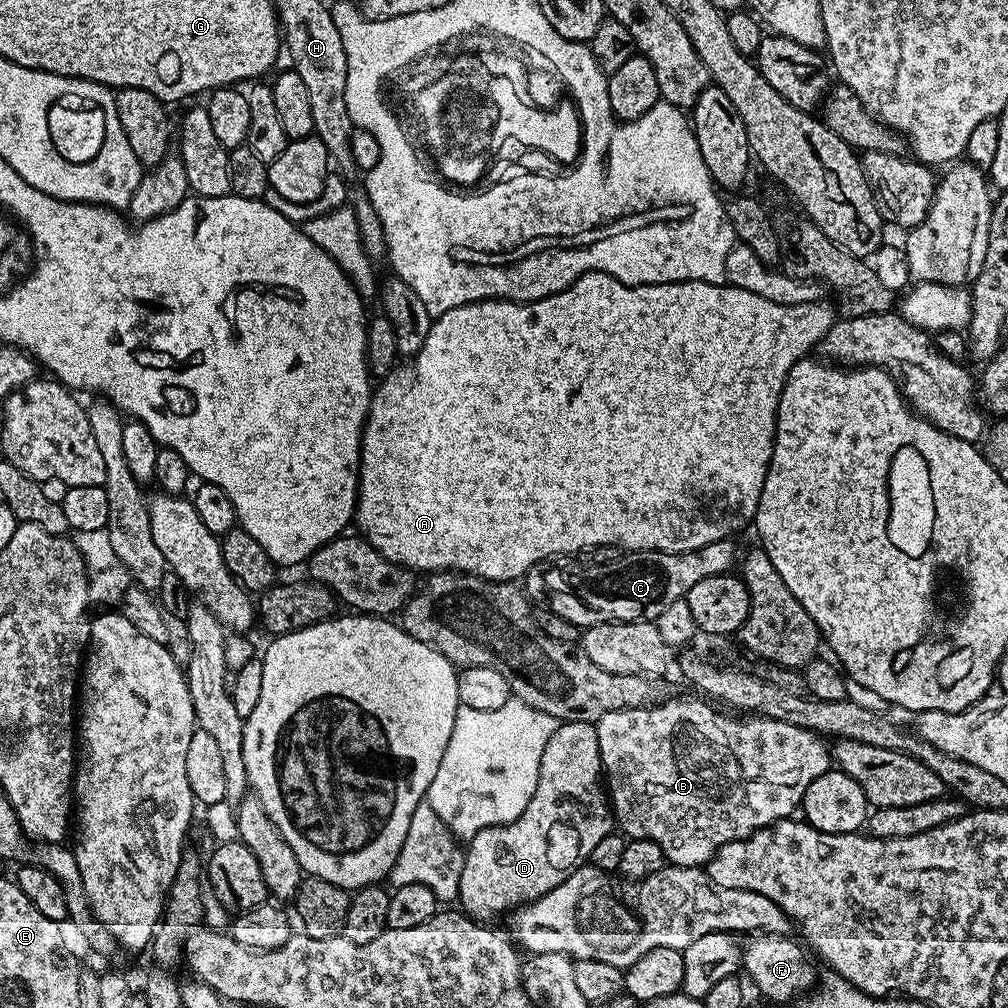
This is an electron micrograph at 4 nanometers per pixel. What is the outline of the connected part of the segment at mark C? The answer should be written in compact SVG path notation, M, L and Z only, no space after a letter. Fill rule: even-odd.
M731 539L710 542L710 546L702 546L693 552L638 552L635 554L624 554L621 555L618 562L607 564L606 566L590 566L589 568L582 567L579 559L573 558L572 556L558 556L545 563L535 564L530 569L526 577L526 592L533 601L540 600L536 602L543 602L551 612L558 614L562 618L566 618L566 622L574 622L582 630L585 628L593 628L599 624L615 624L618 620L622 622L630 622L631 620L651 620L654 622L658 618L658 614L662 614L662 610L669 608L673 602L685 599L688 595L688 591L691 590L697 582L702 582L702 578L723 576L733 571L734 565L738 560L738 552L736 556L736 548L732 543L733 541Z

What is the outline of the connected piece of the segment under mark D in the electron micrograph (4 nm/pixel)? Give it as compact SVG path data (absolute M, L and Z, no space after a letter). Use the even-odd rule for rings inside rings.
M569 720L557 723L554 734L550 734L550 742L546 742L546 750L542 750L542 766L538 770L538 782L534 790L534 798L530 798L526 810L522 810L522 814L518 814L518 818L514 822L502 826L490 826L486 830L478 830L478 834L474 834L471 840L467 841L458 904L464 907L461 909L467 915L480 922L491 921L491 916L500 916L503 912L509 911L508 913L511 913L513 910L519 910L525 904L530 904L532 901L550 894L550 890L554 890L554 886L566 882L566 878L570 878L570 874L591 857L594 846L598 846L598 842L602 842L602 838L606 838L613 830L614 813L610 807L610 797L606 791L605 781L602 779L598 734L596 733L595 723L586 720Z

